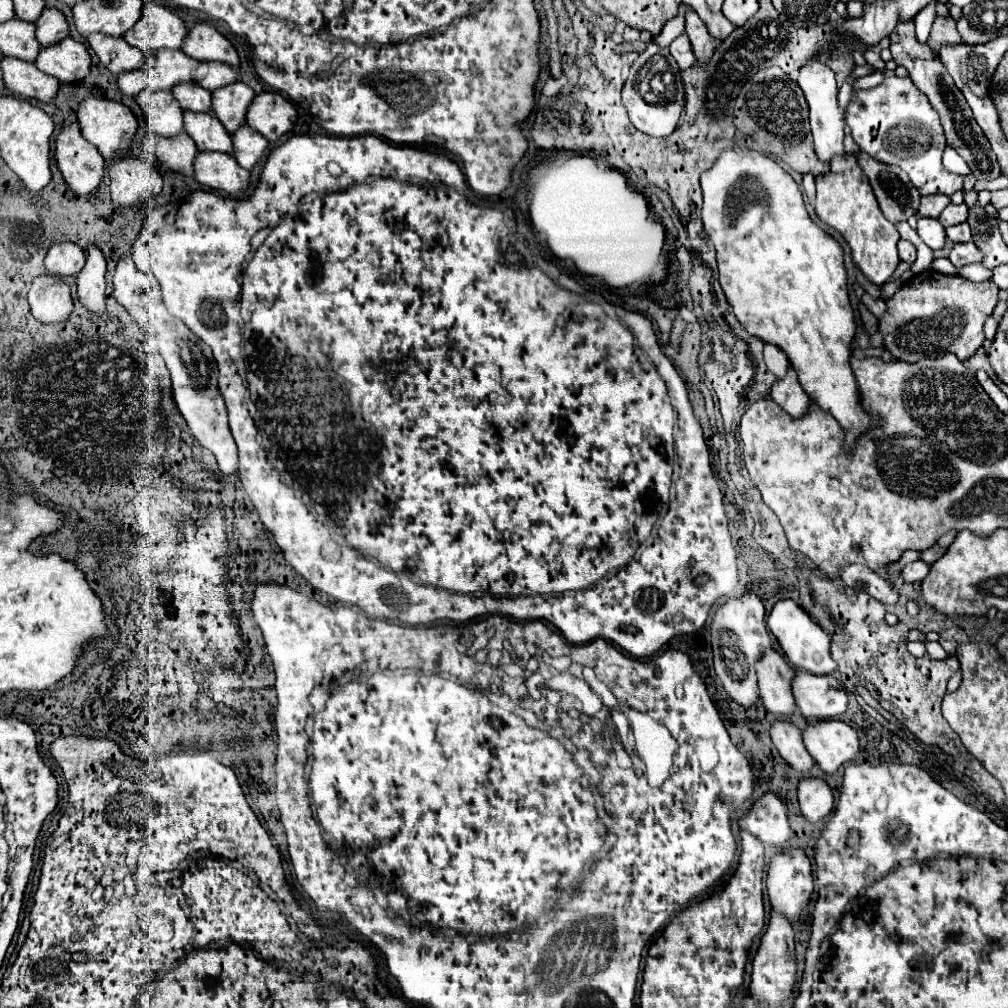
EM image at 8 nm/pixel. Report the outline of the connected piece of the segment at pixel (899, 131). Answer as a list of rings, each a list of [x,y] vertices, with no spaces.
[[[887,76],[885,82],[875,88],[853,90],[847,106],[847,126],[851,126],[853,140],[861,152],[883,164],[897,164],[903,168],[921,196],[943,192],[955,194],[963,190],[963,176],[947,172],[941,162],[945,134],[939,114],[931,108],[927,96],[915,88],[911,78]]]

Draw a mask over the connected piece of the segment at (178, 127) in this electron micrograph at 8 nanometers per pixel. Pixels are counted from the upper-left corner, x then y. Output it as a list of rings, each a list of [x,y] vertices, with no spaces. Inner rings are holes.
[[[143,90],[137,96],[137,102],[149,118],[153,132],[159,136],[175,136],[183,130],[183,110],[171,92]]]

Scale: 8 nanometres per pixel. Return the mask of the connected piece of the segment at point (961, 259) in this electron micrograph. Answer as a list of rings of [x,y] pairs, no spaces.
[[[965,242],[965,244],[955,244],[951,254],[949,254],[949,260],[961,268],[961,266],[967,266],[967,264],[973,264],[973,262],[981,262],[983,260],[983,252],[973,244],[973,242]]]

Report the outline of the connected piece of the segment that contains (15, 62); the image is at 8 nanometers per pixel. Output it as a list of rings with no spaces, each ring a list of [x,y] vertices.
[[[3,56],[1,70],[3,70],[3,84],[13,96],[37,98],[41,102],[49,102],[59,90],[59,80],[35,68],[33,62]]]

